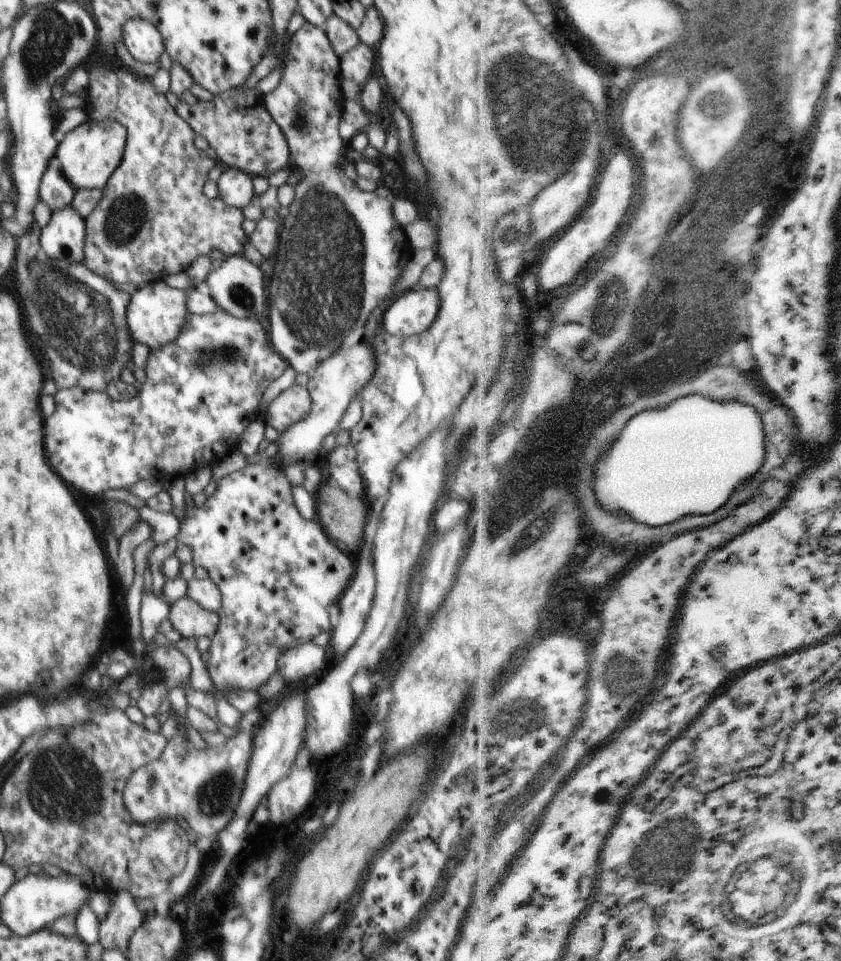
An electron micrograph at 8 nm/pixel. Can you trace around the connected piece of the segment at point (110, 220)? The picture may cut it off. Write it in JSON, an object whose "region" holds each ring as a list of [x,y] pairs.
{"region":[[[106,62],[106,64],[100,64],[96,68],[92,68],[90,72],[90,88],[88,88],[88,99],[86,102],[85,110],[87,116],[91,120],[113,120],[123,124],[127,130],[126,146],[122,153],[122,162],[116,167],[116,170],[110,176],[110,180],[106,183],[106,186],[102,189],[102,200],[98,203],[98,206],[85,217],[85,246],[84,246],[84,260],[83,263],[96,274],[100,274],[102,278],[108,278],[110,282],[114,284],[136,284],[137,287],[146,286],[151,282],[164,281],[165,277],[170,274],[179,274],[187,270],[194,260],[197,260],[200,256],[210,256],[212,249],[220,250],[226,256],[236,256],[242,254],[244,245],[248,242],[248,235],[242,228],[243,212],[241,209],[228,206],[226,202],[222,202],[218,199],[209,199],[202,192],[204,183],[208,180],[209,172],[216,166],[221,166],[218,161],[210,158],[206,152],[198,150],[194,146],[194,130],[188,122],[184,122],[183,118],[176,112],[175,108],[170,105],[170,102],[166,99],[165,94],[158,94],[152,86],[150,78],[143,78],[141,75],[122,66],[119,62],[114,63]]]}

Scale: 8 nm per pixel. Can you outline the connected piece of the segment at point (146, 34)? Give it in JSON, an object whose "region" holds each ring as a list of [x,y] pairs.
{"region":[[[132,18],[122,26],[122,41],[128,52],[140,62],[155,64],[160,62],[166,51],[159,30],[144,18]]]}

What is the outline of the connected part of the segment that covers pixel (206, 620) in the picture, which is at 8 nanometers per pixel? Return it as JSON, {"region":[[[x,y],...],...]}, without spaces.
{"region":[[[188,596],[180,598],[169,606],[168,619],[172,628],[184,638],[211,637],[218,628],[217,613],[206,610]]]}

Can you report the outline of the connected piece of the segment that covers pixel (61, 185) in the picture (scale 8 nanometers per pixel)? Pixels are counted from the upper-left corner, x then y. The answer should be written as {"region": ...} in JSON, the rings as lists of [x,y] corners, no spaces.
{"region":[[[48,166],[42,175],[39,186],[39,200],[42,200],[52,212],[71,206],[77,189],[66,180],[62,170]]]}

